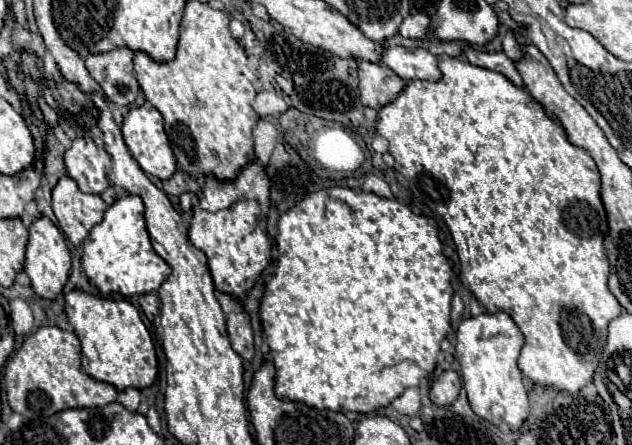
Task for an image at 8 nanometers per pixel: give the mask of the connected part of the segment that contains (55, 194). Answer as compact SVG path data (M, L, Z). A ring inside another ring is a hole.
M60 177L52 189L52 209L64 235L80 247L90 229L102 221L106 203L100 195L88 195L78 189L74 179Z

